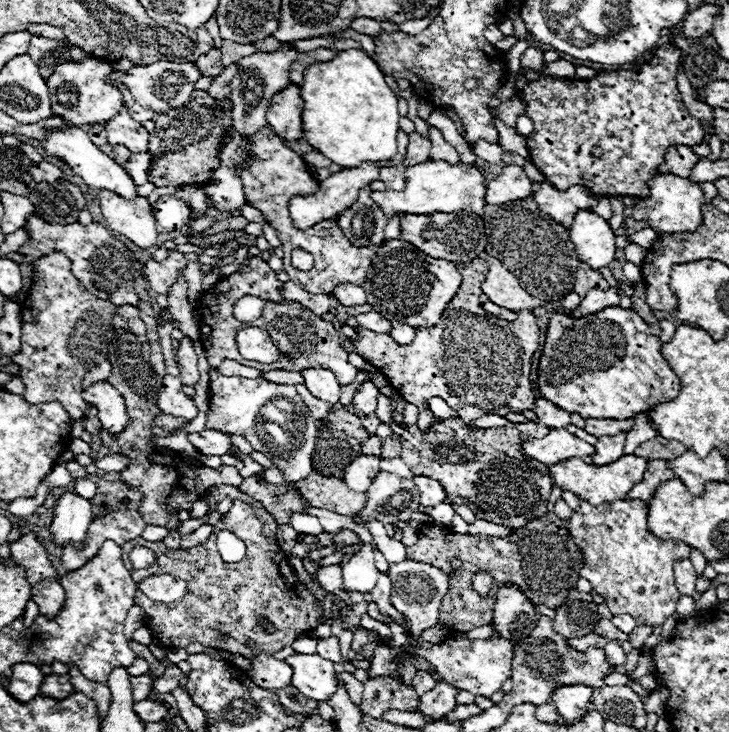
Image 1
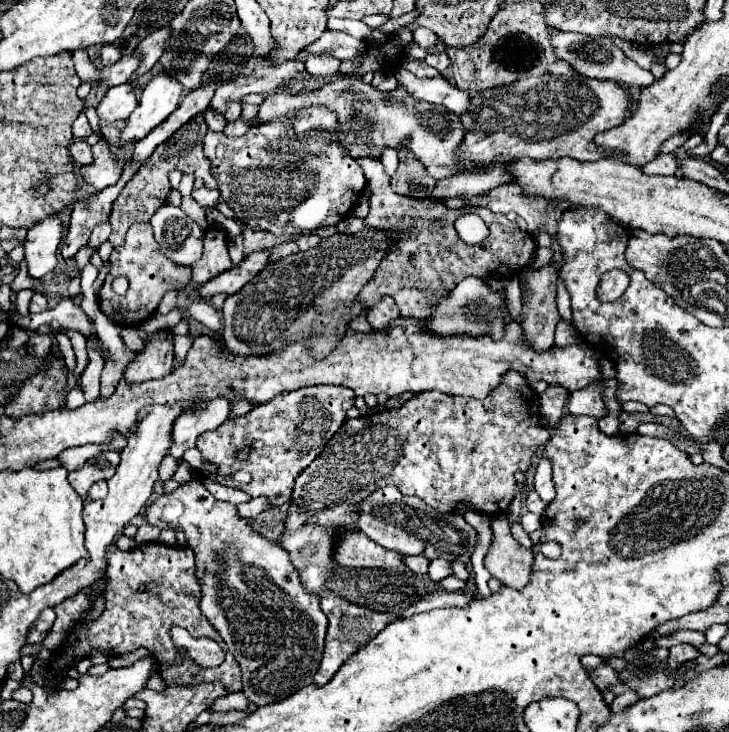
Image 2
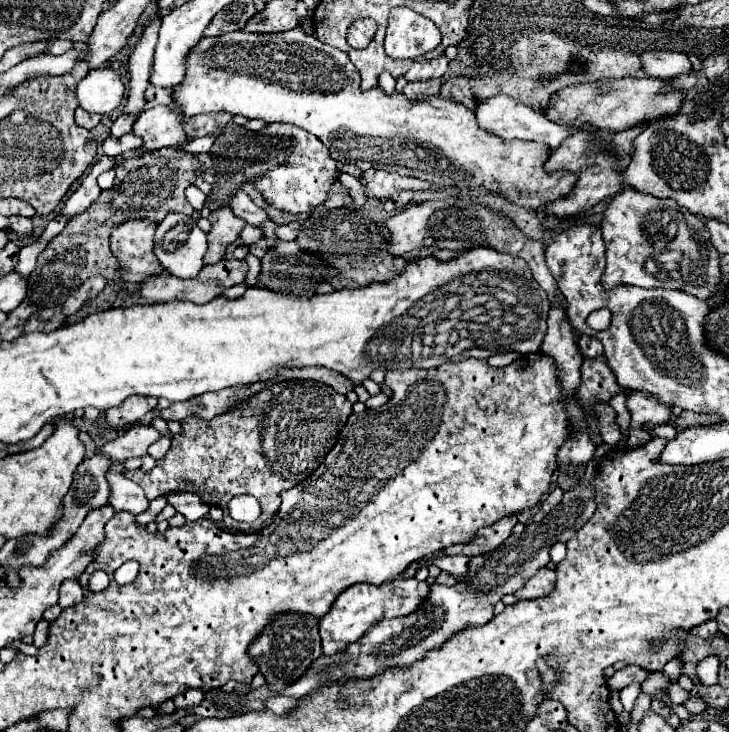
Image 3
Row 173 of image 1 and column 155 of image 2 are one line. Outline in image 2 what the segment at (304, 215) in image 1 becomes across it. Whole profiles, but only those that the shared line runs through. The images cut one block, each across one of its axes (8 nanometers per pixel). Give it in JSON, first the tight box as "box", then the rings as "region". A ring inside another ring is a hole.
{"box":[126,336,174,384],"region":[[[152,336],[146,340],[148,352],[142,352],[126,372],[128,384],[146,382],[152,378],[164,378],[172,372],[174,346],[170,336]]]}

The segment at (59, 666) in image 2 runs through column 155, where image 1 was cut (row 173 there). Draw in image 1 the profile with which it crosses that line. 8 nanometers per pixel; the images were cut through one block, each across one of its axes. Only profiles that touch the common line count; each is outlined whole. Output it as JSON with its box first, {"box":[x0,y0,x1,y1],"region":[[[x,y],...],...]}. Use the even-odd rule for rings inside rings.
{"box":[522,44,704,198],"region":[[[662,44],[654,50],[652,58],[644,64],[634,64],[630,70],[614,70],[614,72],[598,72],[594,78],[590,80],[580,80],[580,78],[554,78],[554,76],[540,76],[536,82],[530,82],[524,90],[522,90],[522,98],[526,104],[526,116],[534,122],[534,134],[526,140],[528,150],[530,150],[530,158],[536,164],[536,168],[544,174],[544,178],[548,182],[552,182],[558,190],[568,190],[574,184],[582,184],[582,186],[590,186],[592,192],[602,194],[602,196],[636,196],[636,198],[648,198],[650,196],[650,188],[648,188],[648,180],[652,180],[658,174],[658,164],[662,164],[664,160],[664,152],[668,146],[672,144],[684,144],[684,146],[696,146],[704,142],[704,128],[702,124],[690,116],[688,108],[684,106],[680,92],[676,88],[676,74],[682,62],[682,52],[674,46],[674,44]],[[594,146],[602,148],[602,158],[592,158],[590,150]]]}

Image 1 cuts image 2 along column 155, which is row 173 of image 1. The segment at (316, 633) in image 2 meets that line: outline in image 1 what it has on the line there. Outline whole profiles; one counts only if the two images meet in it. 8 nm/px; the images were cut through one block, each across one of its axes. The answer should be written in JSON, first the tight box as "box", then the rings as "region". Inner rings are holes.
{"box":[486,166,530,204],"region":[[[504,166],[500,176],[488,182],[486,204],[506,204],[530,194],[530,180],[520,166]]]}

